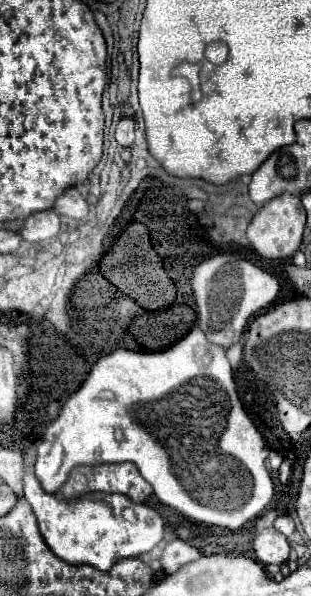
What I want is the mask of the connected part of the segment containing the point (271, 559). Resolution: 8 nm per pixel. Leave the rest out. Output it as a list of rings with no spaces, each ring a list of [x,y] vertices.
[[[268,527],[260,533],[256,533],[252,547],[254,547],[256,559],[264,565],[286,563],[288,553],[290,553],[290,545],[288,545],[286,537],[282,533],[278,533],[274,527]]]

